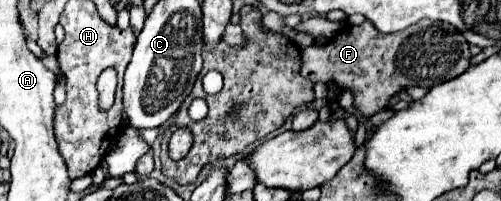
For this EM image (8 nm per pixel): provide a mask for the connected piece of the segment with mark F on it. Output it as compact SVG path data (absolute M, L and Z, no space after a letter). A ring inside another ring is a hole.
M364 20L360 26L342 28L328 44L308 46L300 50L300 74L312 82L336 82L354 92L354 104L360 114L372 116L386 108L390 96L406 86L432 88L440 82L456 78L470 66L470 50L466 38L446 22L420 20L418 24L398 32L382 34Z

